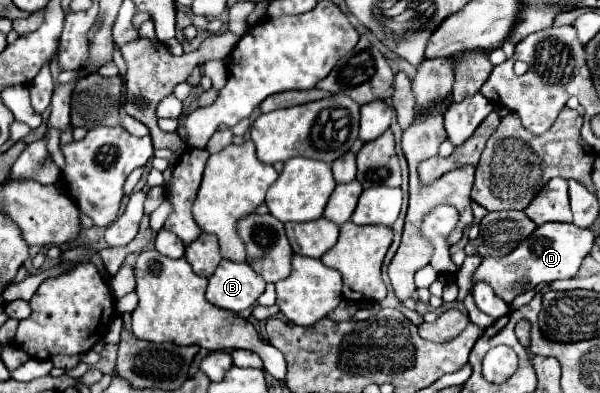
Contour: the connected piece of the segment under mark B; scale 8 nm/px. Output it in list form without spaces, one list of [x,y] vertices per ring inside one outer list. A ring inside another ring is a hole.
[[[222,260],[216,272],[208,278],[206,300],[218,308],[242,312],[250,308],[264,290],[264,278],[256,276],[246,262]]]

